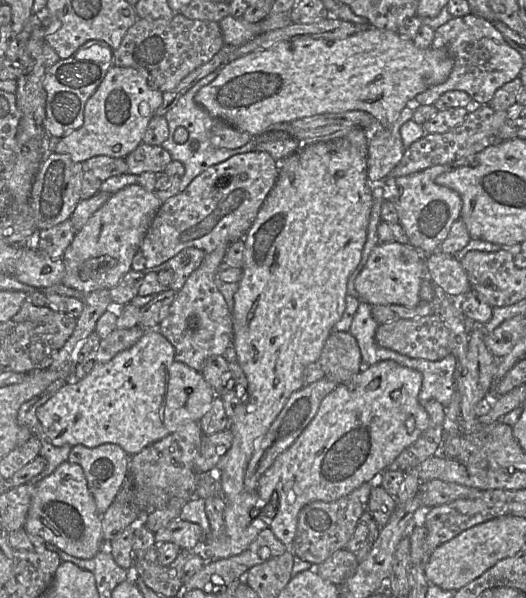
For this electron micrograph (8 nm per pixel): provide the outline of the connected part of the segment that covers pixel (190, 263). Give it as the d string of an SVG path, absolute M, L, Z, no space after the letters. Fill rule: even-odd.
M189 247L179 252L168 261L155 267L146 268L142 271L145 273L158 273L163 270L172 271L174 276L169 287L176 292L183 287L191 273L200 266L205 255L206 253L203 250Z

